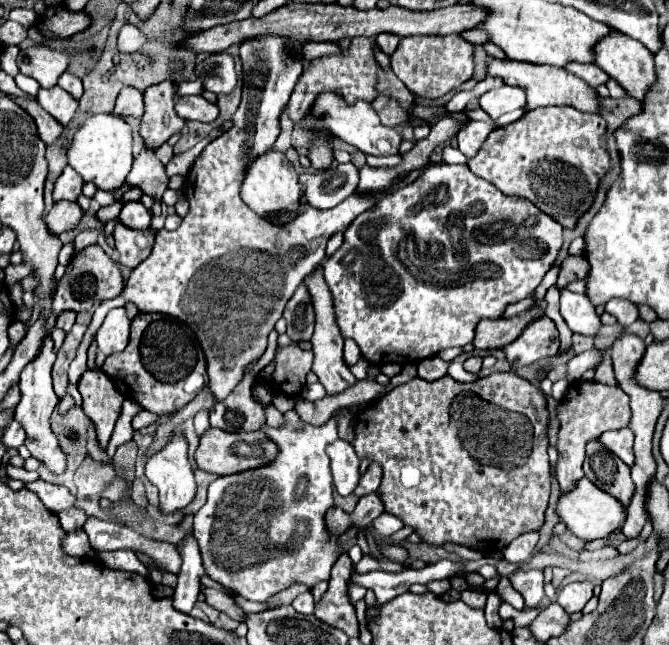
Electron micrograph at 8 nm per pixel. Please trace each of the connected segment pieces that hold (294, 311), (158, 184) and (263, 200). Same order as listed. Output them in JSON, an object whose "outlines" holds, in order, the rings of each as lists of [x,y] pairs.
{"outlines":[[[[301,284],[297,292],[291,296],[291,300],[287,302],[283,318],[287,320],[287,336],[293,342],[311,340],[313,324],[315,324],[315,310],[313,310],[313,302],[305,284]]],[[[143,148],[139,158],[133,162],[133,170],[129,172],[125,184],[127,186],[139,186],[143,194],[155,194],[157,202],[153,206],[153,214],[161,214],[161,196],[167,190],[169,178],[165,176],[165,166],[157,160],[155,152],[149,148]]],[[[271,150],[259,156],[245,172],[245,180],[241,184],[241,198],[257,216],[269,220],[275,226],[285,226],[295,220],[301,206],[301,186],[297,184],[297,174],[285,154]]]]}

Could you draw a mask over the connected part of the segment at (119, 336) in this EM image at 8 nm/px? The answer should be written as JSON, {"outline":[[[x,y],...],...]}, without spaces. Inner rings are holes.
{"outline":[[[115,308],[105,316],[105,322],[101,324],[101,328],[95,334],[97,346],[103,354],[113,354],[113,352],[121,352],[127,346],[129,340],[129,318],[125,308]]]}

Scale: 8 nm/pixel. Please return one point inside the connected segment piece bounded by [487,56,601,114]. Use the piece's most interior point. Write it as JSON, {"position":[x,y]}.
{"position":[545,85]}

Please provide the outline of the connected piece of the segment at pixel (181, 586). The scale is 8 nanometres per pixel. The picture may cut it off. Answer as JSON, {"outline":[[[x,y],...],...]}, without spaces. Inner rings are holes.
{"outline":[[[185,534],[185,540],[183,540],[183,546],[179,548],[179,552],[183,558],[183,566],[177,576],[179,578],[177,588],[173,592],[173,608],[189,614],[197,602],[199,588],[201,588],[201,576],[205,574],[205,568],[201,564],[197,540],[193,538],[193,534]]]}

